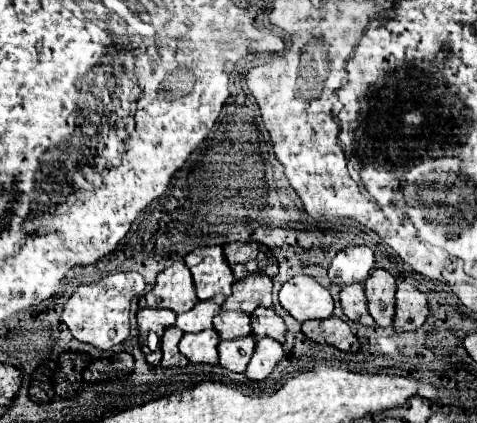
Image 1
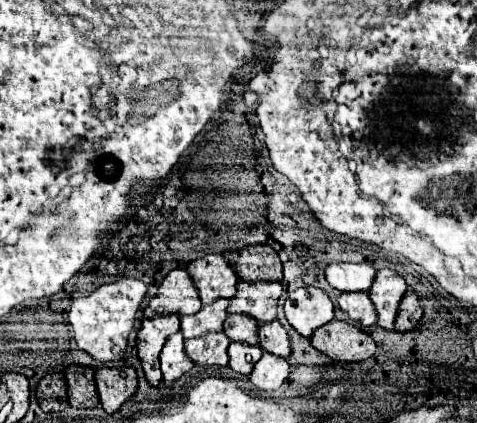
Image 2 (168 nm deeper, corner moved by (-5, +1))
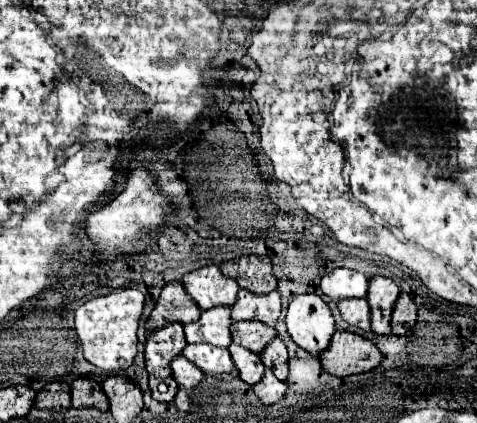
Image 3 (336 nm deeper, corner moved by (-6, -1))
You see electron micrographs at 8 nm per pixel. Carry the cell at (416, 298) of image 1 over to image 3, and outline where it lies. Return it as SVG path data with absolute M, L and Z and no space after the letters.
M402 292L392 312L392 334L404 336L414 328L414 324L416 324L416 304L412 302L410 294Z

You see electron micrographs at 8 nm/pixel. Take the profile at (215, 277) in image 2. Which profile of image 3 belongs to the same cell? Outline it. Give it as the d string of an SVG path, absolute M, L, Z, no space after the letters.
M216 264L202 266L194 272L188 272L182 278L182 284L202 310L220 304L232 306L236 302L236 292L238 292L236 280L224 276Z

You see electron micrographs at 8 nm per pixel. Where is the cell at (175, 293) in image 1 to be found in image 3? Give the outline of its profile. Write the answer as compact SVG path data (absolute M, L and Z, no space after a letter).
M174 280L162 288L154 310L146 320L146 328L148 332L152 332L170 322L180 322L180 324L196 322L200 318L200 312L202 310L192 300L192 296L188 296L184 284L180 280Z

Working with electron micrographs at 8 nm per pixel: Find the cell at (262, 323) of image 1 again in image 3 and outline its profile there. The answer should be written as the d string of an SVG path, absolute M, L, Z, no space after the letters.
M274 338L260 354L264 366L272 368L274 374L280 378L280 380L286 380L288 376L288 350L286 350L286 344L282 342L282 338Z

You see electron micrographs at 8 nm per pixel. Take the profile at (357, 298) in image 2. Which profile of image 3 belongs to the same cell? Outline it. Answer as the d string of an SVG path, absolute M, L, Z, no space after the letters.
M346 298L338 302L338 310L342 314L342 318L352 324L358 326L362 330L370 330L370 308L368 308L368 300L366 298Z

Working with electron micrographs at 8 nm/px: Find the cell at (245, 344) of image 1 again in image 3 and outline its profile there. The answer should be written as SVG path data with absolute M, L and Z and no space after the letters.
M230 344L228 350L230 350L230 356L232 356L232 360L234 360L234 364L240 372L238 376L250 386L260 382L260 378L264 374L264 364L262 364L260 356L242 348L242 346L238 346L238 344Z

